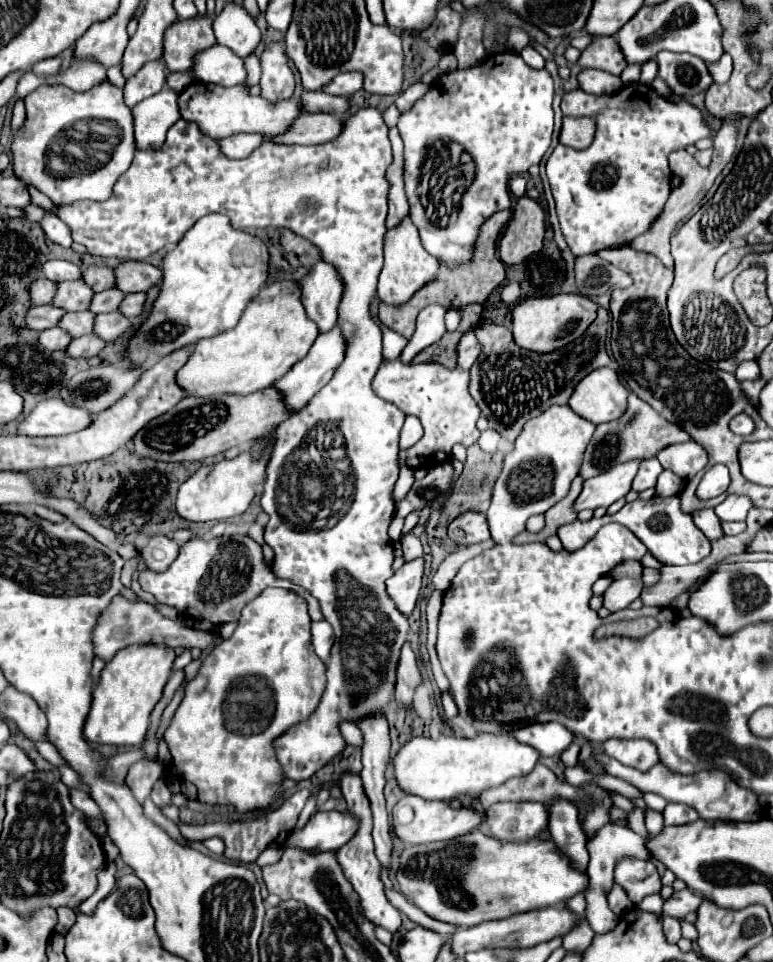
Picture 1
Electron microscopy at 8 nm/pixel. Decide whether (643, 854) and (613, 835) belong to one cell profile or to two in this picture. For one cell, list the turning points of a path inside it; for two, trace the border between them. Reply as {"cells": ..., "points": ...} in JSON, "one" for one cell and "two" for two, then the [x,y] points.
{"cells":"one","points":[[628,843]]}

